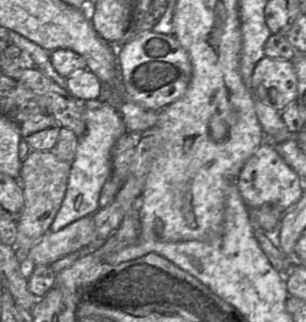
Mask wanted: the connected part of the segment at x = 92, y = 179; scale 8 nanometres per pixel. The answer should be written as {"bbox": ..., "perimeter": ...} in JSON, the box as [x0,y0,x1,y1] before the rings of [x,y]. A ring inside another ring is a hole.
{"bbox":[50,84,127,232],"perimeter":[[[103,84],[99,99],[102,106],[91,110],[83,106],[82,116],[86,132],[78,138],[78,145],[68,177],[67,188],[62,204],[50,226],[50,231],[57,232],[69,224],[86,216],[93,215],[99,209],[99,196],[106,180],[112,175],[111,151],[116,141],[127,132],[120,114],[103,98]]]}

